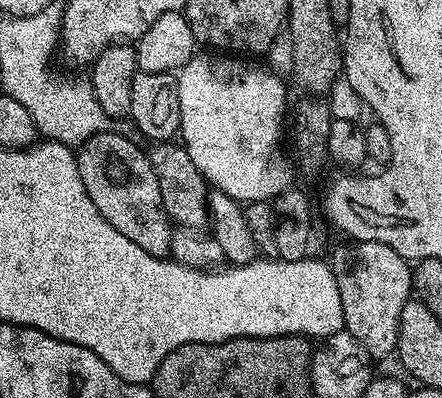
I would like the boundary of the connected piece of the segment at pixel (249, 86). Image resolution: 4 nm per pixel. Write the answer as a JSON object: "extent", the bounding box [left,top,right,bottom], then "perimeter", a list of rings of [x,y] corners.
{"extent":[177,52,292,204],"perimeter":[[[197,52],[183,65],[182,70],[178,71],[177,74],[177,81],[179,83],[179,134],[181,135],[181,145],[189,152],[189,160],[193,160],[193,164],[197,164],[197,168],[203,173],[204,178],[207,179],[214,189],[233,196],[241,204],[274,200],[280,192],[292,185],[292,159],[290,157],[287,159],[278,150],[279,137],[283,134],[283,108],[287,104],[287,86],[283,83],[286,81],[280,75],[274,74],[266,65],[260,64],[260,66],[254,66],[251,62],[254,61],[244,60],[239,56],[224,56],[219,52]]]}

